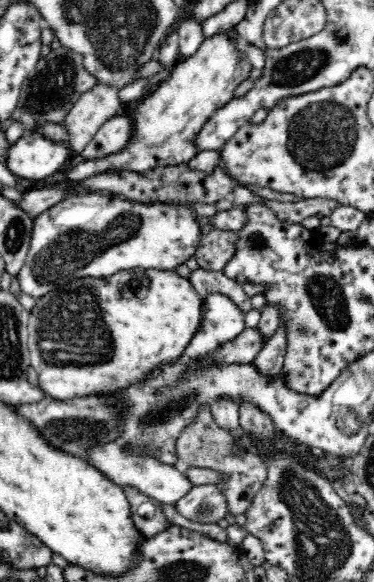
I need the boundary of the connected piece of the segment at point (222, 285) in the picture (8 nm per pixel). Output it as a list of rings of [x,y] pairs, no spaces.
[[[199,266],[190,273],[189,280],[202,298],[202,303],[207,294],[217,292],[229,297],[244,314],[252,309],[252,298],[245,293],[241,284],[221,271],[205,270]]]

